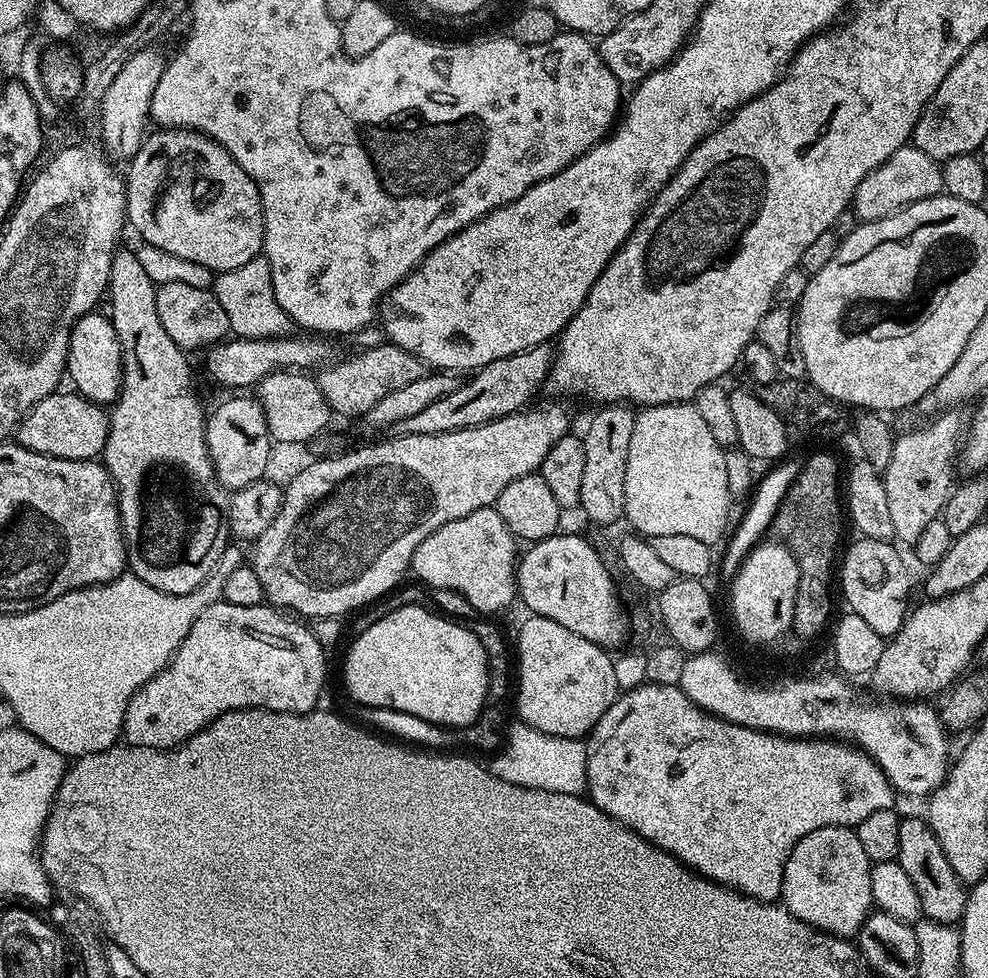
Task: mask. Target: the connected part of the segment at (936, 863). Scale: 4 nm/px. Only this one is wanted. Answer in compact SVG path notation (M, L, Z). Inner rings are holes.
M905 815L900 821L898 842L900 849L896 860L914 882L923 919L931 920L933 924L959 925L968 905L969 889L954 872L954 866L950 866L950 858L946 858L946 850L942 850L942 842L934 834L927 819L920 817L919 820L916 816Z

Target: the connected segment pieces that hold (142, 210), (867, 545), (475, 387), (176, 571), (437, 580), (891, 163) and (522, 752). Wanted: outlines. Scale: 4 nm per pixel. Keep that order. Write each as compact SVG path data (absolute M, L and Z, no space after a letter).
M161 127L160 132L153 131L145 139L143 146L136 151L127 165L126 191L128 194L128 207L126 209L126 220L129 225L136 227L136 232L141 236L144 244L153 244L158 250L166 250L166 254L174 254L178 258L186 258L190 262L198 262L206 266L214 274L229 272L238 266L246 266L255 256L261 255L264 247L264 211L262 210L262 198L254 178L242 170L242 166L228 153L216 140L209 140L207 136L191 130L173 130Z
M856 538L849 546L848 553L845 556L843 553L838 568L838 584L840 580L847 607L885 638L891 638L899 632L904 625L904 617L910 611L908 591L912 588L912 580L908 577L908 568L904 565L899 550L901 551L895 543L887 540Z
M539 344L527 352L510 354L506 358L490 362L484 368L475 369L460 383L458 390L454 390L454 394L446 394L446 398L430 402L430 406L425 406L420 413L402 421L403 435L446 434L454 430L477 428L479 424L488 424L492 420L521 411L529 403L527 400L539 390L540 383L549 379L553 359L553 345Z
M131 247L123 248L112 253L106 300L113 306L110 319L124 351L124 381L110 408L102 463L116 487L131 575L166 594L190 594L190 590L198 587L217 567L217 557L208 555L217 551L216 544L223 545L229 539L226 492L216 480L212 456L206 446L206 412L200 409L200 400L192 389L192 368L184 357L187 356L185 349L179 348L174 338L166 334L158 319L158 286L142 270L135 251Z
M495 507L474 510L474 514L466 514L466 518L448 520L425 538L422 546L414 550L411 571L416 572L422 583L429 584L430 589L456 591L477 613L492 614L488 612L500 612L512 599L517 599L516 547L516 537L506 522L502 522Z
M905 146L894 150L894 154L890 154L890 158L882 162L882 166L870 170L870 174L866 174L862 182L858 182L858 190L852 195L850 208L855 212L857 221L881 220L900 208L922 202L926 198L934 198L943 192L941 165L930 158L930 154L915 146Z
M523 722L515 723L507 725L502 747L492 756L497 755L490 761L492 773L506 782L514 782L514 786L526 786L534 790L550 790L554 794L581 795L588 787L588 779L586 778L588 750L585 741L580 738L562 738L554 734L542 734L542 730L534 730L534 726Z

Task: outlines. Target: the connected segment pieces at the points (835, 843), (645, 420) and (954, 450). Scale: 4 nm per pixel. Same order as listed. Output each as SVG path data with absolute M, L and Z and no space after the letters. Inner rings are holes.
M826 826L811 831L791 851L783 868L781 903L798 919L835 936L853 937L873 907L873 864L853 827Z
M685 402L682 404L659 404L653 408L640 408L636 412L636 421L634 422L634 434L630 438L630 458L626 458L626 502L624 503L624 516L633 524L637 533L651 538L658 534L686 534L690 538L702 538L702 542L715 545L716 540L723 541L726 533L729 531L728 511L734 504L734 498L726 486L726 462L724 461L725 449L710 434L710 426L702 419L702 414L698 414L695 403Z
M956 410L941 411L932 419L936 418L913 432L900 432L895 437L893 457L882 473L886 503L890 506L890 523L894 526L892 535L901 545L914 546L918 542L922 530L926 530L926 526L930 526L930 522L943 513L948 493L954 487L952 463L955 465L958 460L958 445L966 428L966 420Z

